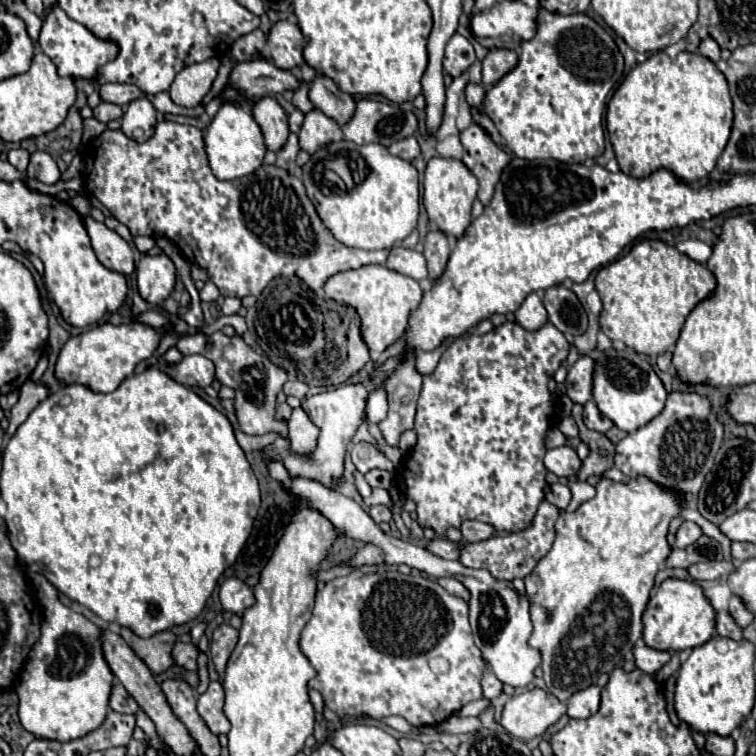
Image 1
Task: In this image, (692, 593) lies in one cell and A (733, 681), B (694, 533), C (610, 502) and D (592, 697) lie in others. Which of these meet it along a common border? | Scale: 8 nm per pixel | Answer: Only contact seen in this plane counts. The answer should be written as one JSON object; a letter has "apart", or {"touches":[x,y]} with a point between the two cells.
{"A":{"touches":[704,642]},"B":"apart","C":{"touches":[644,611]},"D":"apart"}

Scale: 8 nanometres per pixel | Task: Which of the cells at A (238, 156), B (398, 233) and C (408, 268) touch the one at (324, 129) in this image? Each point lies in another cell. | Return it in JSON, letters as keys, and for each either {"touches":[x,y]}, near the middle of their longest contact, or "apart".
{"A":"apart","B":{"touches":[326,144]},"C":"apart"}

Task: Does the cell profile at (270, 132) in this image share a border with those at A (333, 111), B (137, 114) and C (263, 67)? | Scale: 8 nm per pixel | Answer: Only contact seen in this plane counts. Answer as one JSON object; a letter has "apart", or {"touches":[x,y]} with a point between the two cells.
{"A":"apart","B":"apart","C":{"touches":[262,96]}}

